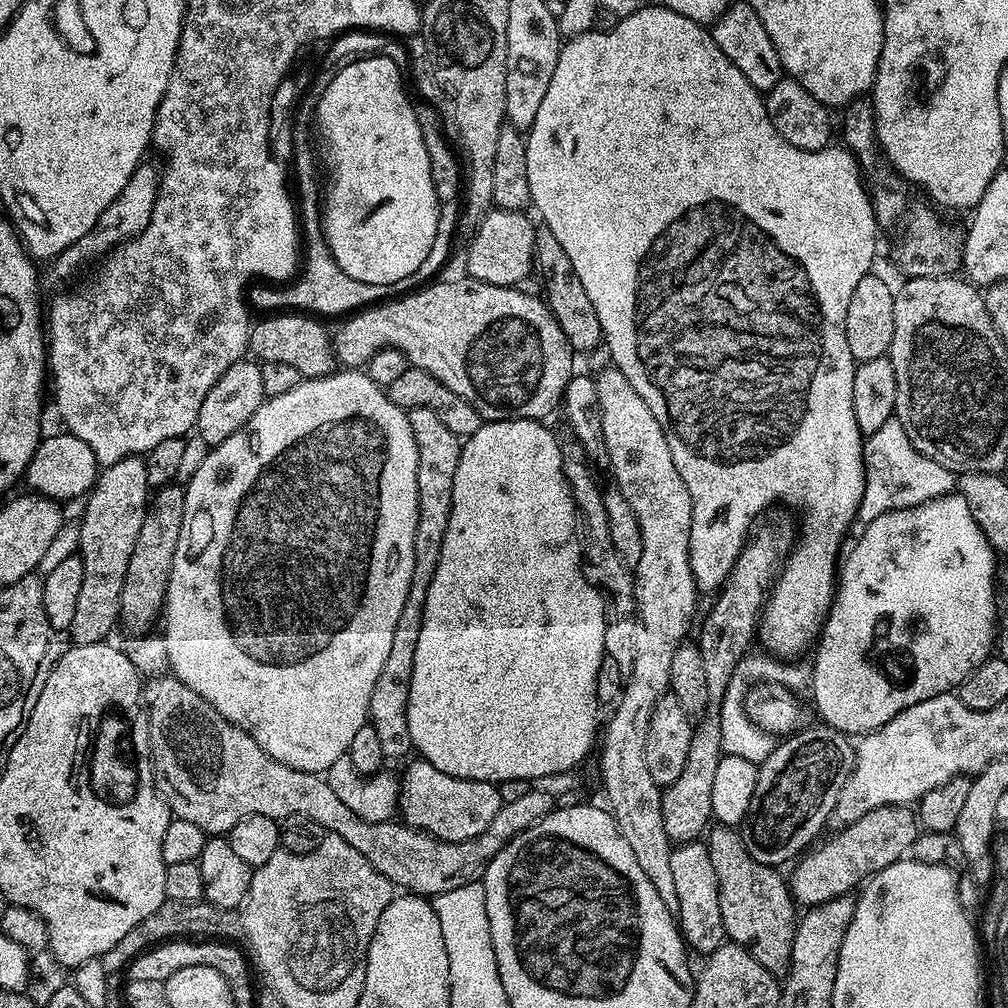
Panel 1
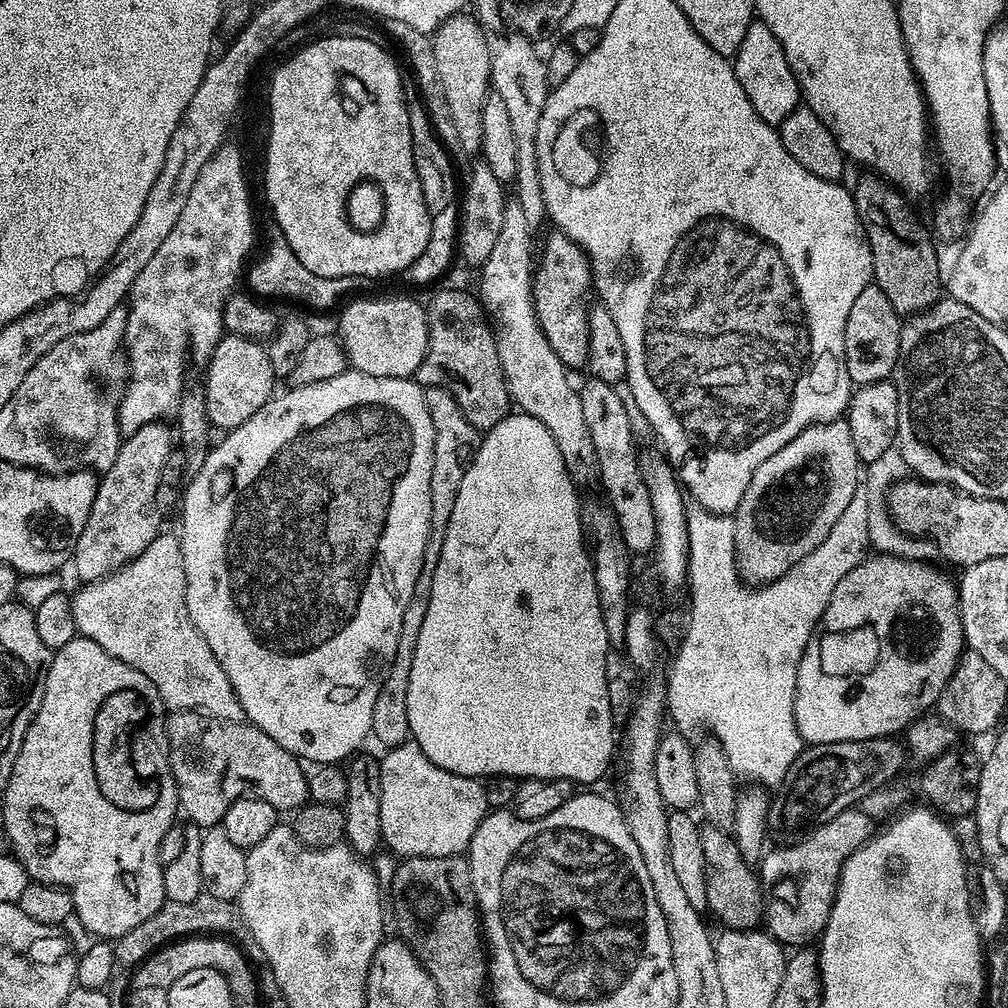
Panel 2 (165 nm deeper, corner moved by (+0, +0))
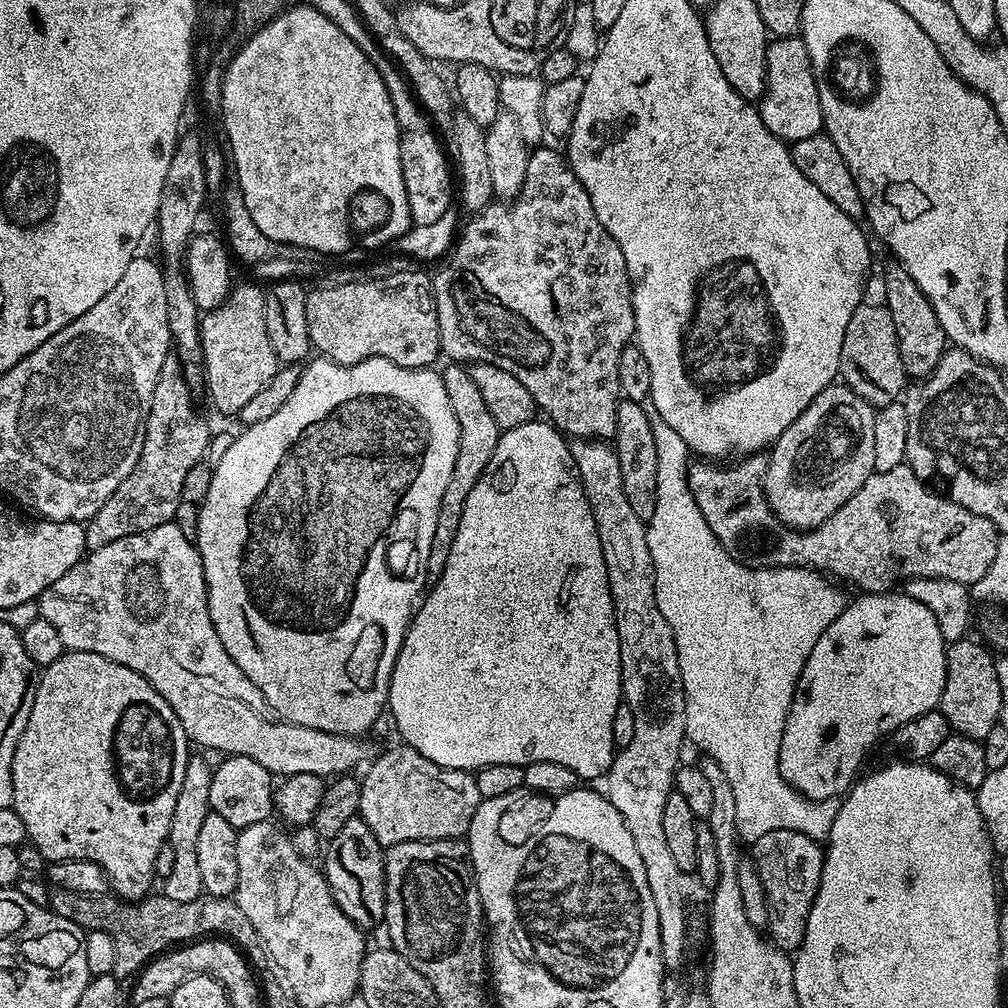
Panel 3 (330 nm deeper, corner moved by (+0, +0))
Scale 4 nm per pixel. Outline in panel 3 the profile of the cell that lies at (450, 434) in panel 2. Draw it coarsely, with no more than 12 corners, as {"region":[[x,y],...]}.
{"region":[[463,363],[440,377],[458,418],[458,458],[438,506],[428,579],[446,570],[466,497],[501,429]]}

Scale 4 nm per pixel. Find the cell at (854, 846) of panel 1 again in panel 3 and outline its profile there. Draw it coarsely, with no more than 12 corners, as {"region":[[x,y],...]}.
{"region":[[794,830],[751,845],[777,948],[804,941],[826,852]]}

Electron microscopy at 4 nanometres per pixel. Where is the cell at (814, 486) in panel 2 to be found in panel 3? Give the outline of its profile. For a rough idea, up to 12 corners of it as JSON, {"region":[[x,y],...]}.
{"region":[[822,390],[767,453],[788,528],[822,526],[876,471],[876,408]]}

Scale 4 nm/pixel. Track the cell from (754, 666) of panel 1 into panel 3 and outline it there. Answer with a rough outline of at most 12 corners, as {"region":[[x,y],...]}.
{"region":[[658,453],[646,522],[685,737],[751,846],[827,841],[778,754],[796,683],[846,599],[814,568],[747,568]]}

